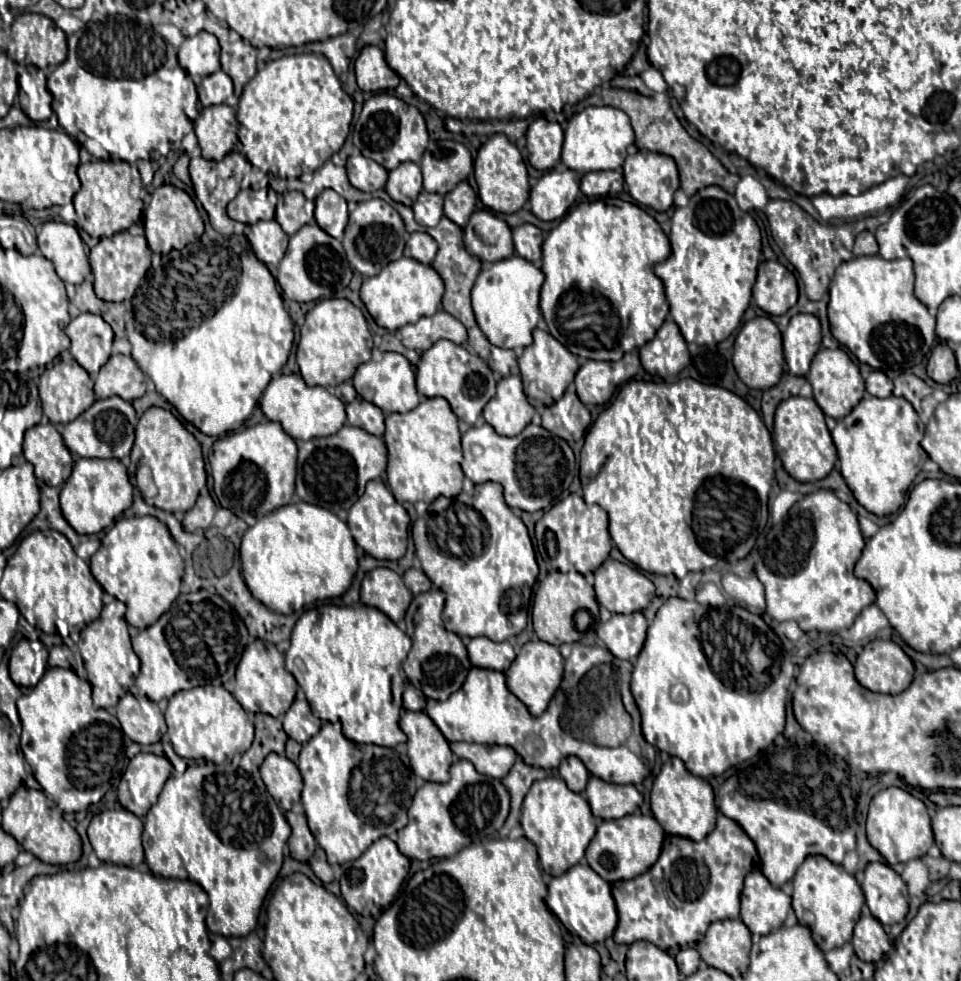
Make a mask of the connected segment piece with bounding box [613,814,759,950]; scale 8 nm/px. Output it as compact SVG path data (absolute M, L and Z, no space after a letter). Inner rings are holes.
M717 816L715 830L705 836L705 840L687 840L681 836L667 836L661 850L661 858L649 872L613 884L613 898L619 912L619 924L613 934L617 944L633 944L637 940L647 940L663 950L671 946L691 946L701 940L705 930L715 920L739 918L739 894L743 888L743 878L759 868L759 856L755 844L745 836L743 828L729 820L727 816Z

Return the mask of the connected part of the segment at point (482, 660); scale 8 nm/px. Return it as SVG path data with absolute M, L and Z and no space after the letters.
M483 636L471 638L467 644L467 652L473 666L499 672L505 672L515 660L515 650L509 642L493 642Z

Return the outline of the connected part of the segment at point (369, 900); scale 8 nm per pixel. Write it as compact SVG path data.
M385 836L375 840L355 862L349 864L350 871L348 875L339 878L341 896L351 906L355 912L363 916L373 916L379 918L381 912L391 904L391 900L396 898L397 892L400 892L402 886L407 881L410 869L410 859L403 856L397 850L397 844Z

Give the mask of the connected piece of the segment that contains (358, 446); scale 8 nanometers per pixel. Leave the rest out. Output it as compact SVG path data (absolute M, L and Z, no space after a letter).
M345 424L337 434L299 442L297 460L297 496L307 504L317 504L325 510L349 510L365 492L365 484L385 472L387 448L377 436L361 432Z

